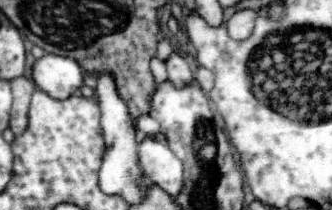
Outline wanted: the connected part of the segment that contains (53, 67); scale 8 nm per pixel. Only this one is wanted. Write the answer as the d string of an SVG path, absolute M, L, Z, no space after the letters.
M44 55L32 67L34 83L54 99L66 99L84 85L78 63L60 55Z

